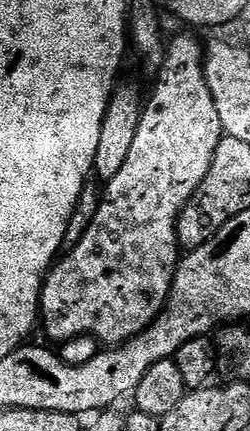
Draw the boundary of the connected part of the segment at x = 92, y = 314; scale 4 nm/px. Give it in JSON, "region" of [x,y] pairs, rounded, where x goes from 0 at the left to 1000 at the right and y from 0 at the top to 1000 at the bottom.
{"region":[[[712,84],[696,95],[668,100],[648,132],[648,153],[628,160],[632,188],[616,195],[616,216],[596,216],[568,253],[560,292],[544,302],[544,323],[528,327],[528,350],[512,355],[512,367],[496,374],[496,385],[464,413],[448,413],[420,429],[392,466],[384,506],[368,506],[368,524],[320,552],[320,561],[300,575],[276,578],[204,619],[184,636],[184,652],[168,659],[168,694],[160,698],[160,752],[184,759],[184,770],[220,794],[284,789],[308,780],[368,780],[380,789],[424,803],[468,803],[504,789],[524,789],[544,775],[560,775],[620,738],[648,724],[664,705],[664,694],[680,680],[680,666],[696,652],[696,631],[720,610],[720,578],[712,571],[712,508],[736,487],[736,478],[776,457],[776,443],[816,422],[816,413],[840,401],[848,367],[864,357],[864,339],[892,320],[892,302],[880,271],[864,255],[864,237],[852,234],[836,213],[832,190],[820,188],[820,153],[812,148],[816,111],[788,102],[760,84]]]}

